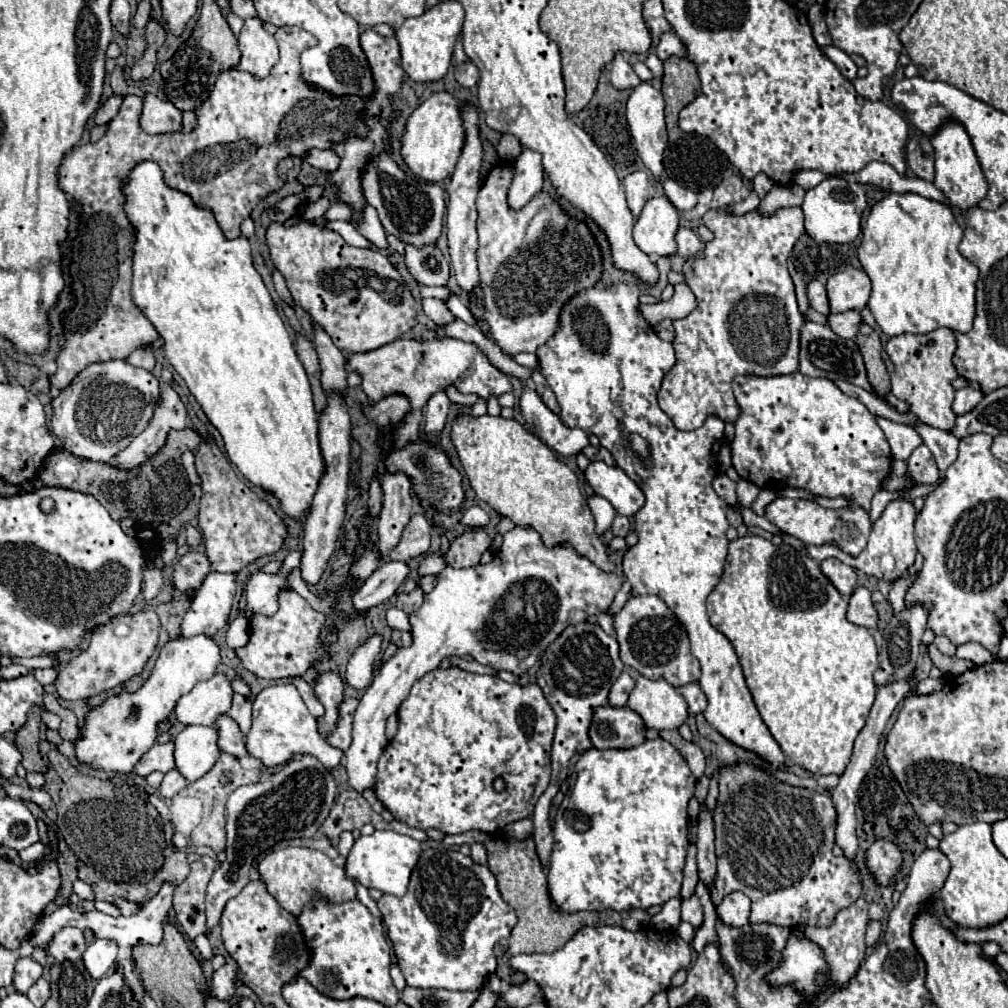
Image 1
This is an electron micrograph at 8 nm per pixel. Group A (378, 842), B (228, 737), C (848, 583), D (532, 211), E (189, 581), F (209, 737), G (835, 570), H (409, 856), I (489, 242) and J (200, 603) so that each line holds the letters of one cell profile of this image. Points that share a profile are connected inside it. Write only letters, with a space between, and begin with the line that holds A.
A H
B
C G
D I
E
F
J

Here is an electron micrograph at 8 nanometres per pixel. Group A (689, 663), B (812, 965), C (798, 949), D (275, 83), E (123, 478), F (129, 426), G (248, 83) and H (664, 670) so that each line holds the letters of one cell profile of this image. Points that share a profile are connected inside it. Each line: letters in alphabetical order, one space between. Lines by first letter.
A H
B C
D G
E
F

